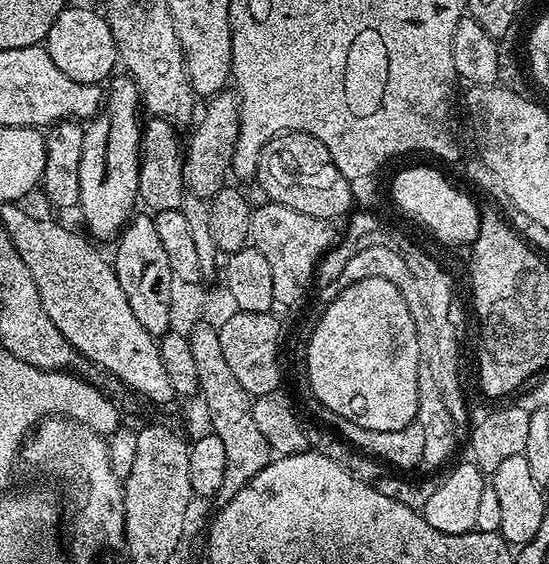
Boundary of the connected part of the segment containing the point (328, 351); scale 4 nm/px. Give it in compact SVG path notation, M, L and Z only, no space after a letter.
M378 276L366 277L357 283L349 284L347 288L331 297L327 307L320 313L320 320L309 339L306 352L307 359L308 383L312 386L312 391L316 394L317 404L320 407L338 413L338 417L346 417L346 421L354 421L354 425L358 425L362 429L402 429L415 424L416 410L418 409L418 333L416 332L414 317L410 315L410 309L407 308L402 293L390 281Z

